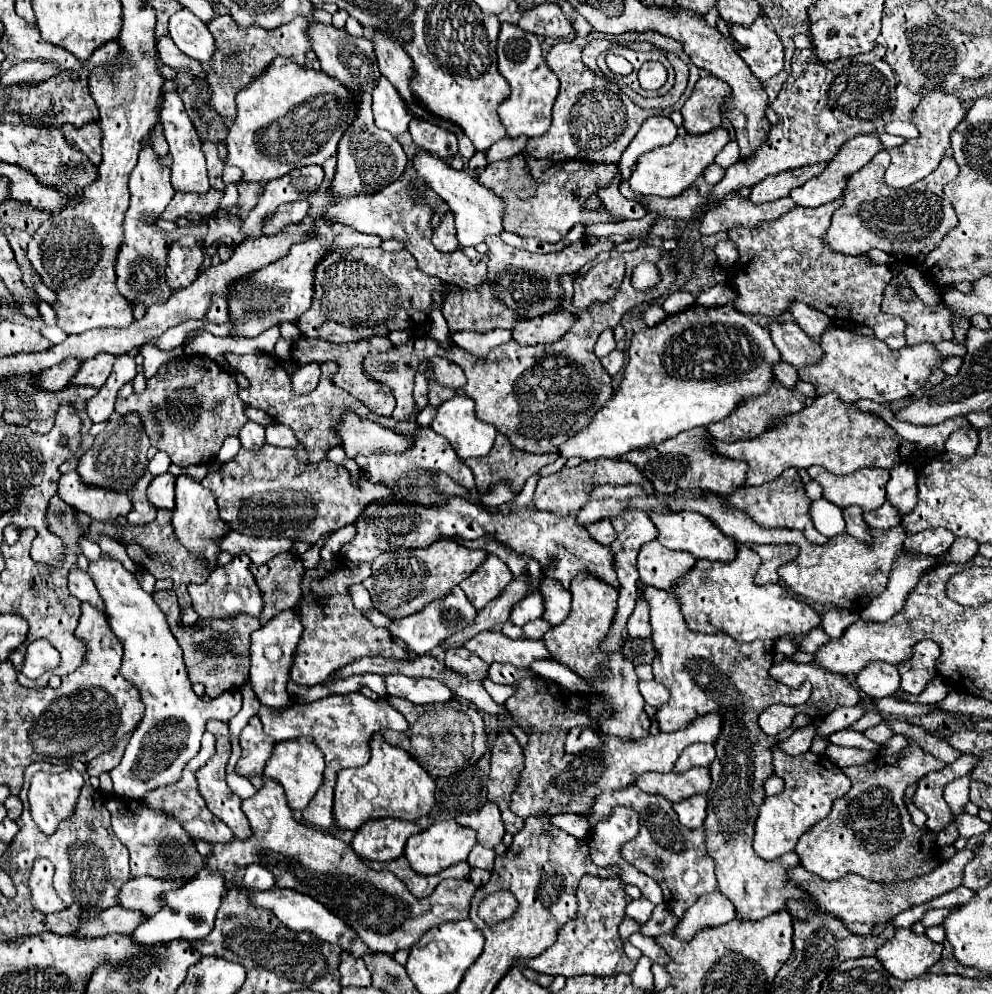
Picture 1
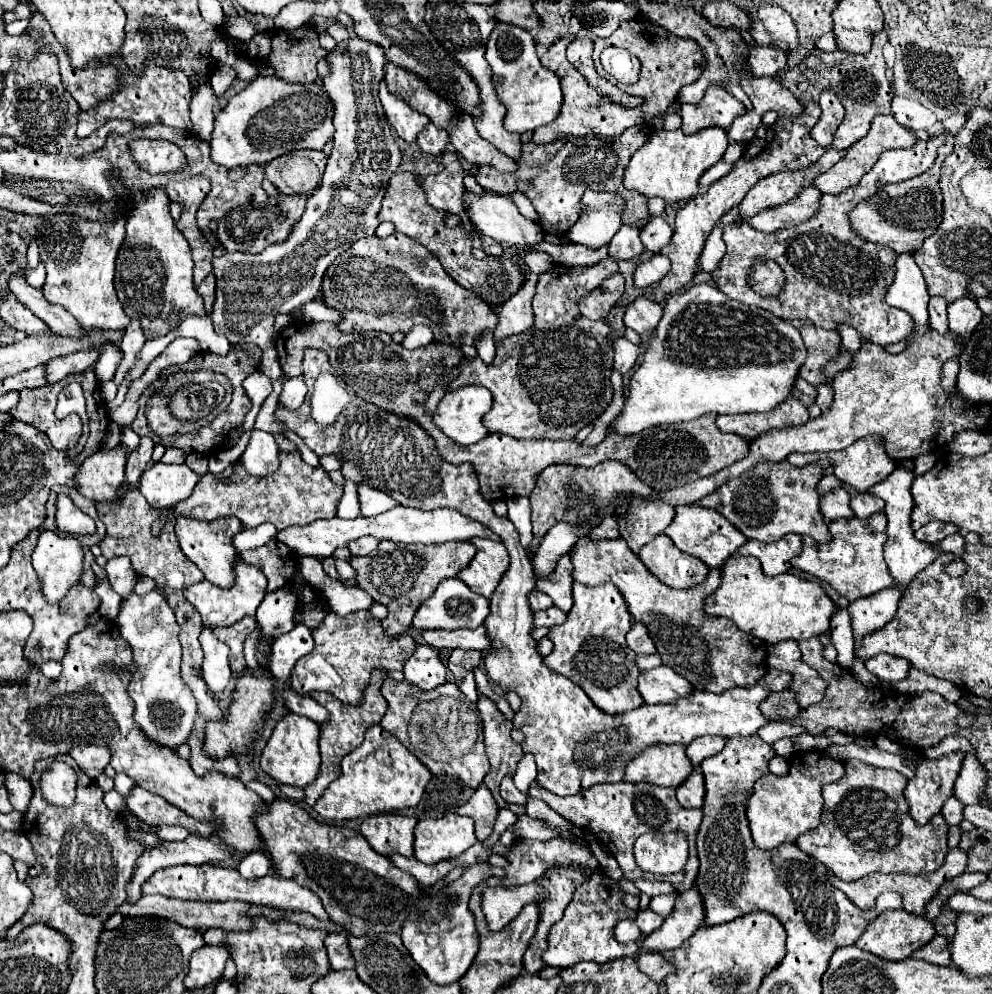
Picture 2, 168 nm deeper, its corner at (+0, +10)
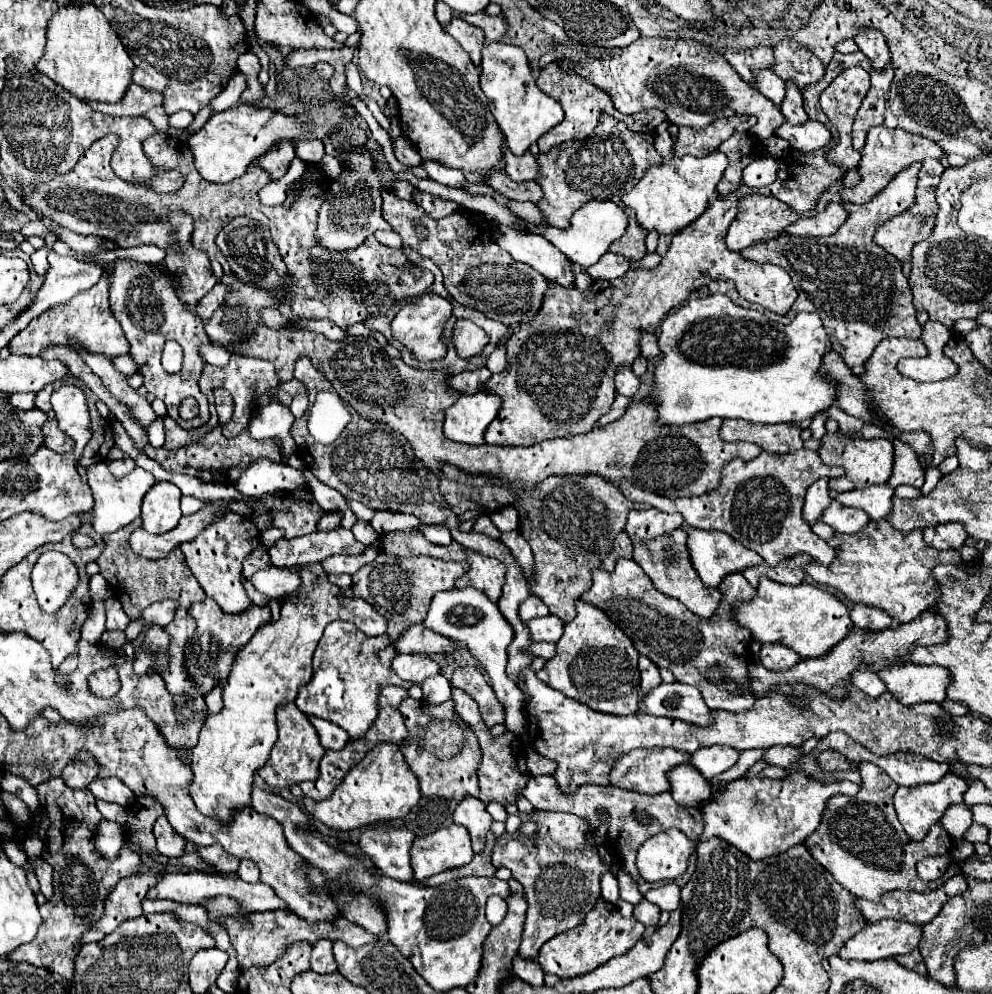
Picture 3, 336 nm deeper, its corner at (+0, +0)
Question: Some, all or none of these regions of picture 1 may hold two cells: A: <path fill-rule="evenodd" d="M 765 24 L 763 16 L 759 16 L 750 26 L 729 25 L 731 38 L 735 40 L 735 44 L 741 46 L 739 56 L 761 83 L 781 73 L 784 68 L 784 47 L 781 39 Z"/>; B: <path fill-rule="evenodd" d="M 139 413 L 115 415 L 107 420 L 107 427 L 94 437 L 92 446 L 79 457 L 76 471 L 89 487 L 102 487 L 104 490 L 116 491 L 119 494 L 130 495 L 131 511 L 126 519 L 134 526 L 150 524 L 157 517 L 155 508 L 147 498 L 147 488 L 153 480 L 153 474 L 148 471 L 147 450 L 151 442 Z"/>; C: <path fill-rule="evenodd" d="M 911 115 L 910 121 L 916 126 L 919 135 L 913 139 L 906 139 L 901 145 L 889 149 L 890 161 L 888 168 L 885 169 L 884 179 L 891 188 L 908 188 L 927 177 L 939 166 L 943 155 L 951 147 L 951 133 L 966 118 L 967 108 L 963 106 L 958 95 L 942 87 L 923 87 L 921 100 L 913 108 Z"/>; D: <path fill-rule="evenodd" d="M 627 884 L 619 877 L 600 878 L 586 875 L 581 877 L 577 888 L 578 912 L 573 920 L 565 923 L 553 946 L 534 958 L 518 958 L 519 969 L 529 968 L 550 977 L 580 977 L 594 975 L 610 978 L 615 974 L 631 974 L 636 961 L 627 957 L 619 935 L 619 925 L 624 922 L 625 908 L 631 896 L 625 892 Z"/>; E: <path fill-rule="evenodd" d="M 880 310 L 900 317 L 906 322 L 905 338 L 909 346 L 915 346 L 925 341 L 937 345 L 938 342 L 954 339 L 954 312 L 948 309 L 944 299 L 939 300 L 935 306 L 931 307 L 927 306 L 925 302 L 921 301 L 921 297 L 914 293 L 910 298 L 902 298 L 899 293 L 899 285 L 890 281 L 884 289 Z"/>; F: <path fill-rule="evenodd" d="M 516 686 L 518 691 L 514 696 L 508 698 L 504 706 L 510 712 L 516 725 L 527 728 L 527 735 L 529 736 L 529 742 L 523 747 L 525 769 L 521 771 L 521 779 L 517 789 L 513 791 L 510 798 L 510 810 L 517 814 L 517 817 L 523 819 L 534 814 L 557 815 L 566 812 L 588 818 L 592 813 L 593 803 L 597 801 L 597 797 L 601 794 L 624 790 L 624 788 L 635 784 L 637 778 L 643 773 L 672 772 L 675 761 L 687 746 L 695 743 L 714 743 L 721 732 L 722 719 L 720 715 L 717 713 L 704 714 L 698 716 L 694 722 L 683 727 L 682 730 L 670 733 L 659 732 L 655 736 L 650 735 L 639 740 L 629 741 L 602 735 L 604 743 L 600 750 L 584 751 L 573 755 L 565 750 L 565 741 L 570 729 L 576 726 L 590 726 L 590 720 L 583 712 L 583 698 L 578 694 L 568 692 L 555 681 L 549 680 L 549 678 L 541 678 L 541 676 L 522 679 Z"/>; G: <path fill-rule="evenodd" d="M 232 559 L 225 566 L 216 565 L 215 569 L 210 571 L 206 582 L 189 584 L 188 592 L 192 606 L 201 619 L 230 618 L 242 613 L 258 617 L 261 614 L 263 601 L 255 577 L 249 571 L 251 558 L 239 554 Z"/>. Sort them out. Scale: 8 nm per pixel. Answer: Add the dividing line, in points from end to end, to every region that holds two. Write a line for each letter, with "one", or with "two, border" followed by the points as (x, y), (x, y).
A: one
B: two, border (147, 471), (136, 480), (130, 494)
C: one
D: one
E: one
F: one
G: one

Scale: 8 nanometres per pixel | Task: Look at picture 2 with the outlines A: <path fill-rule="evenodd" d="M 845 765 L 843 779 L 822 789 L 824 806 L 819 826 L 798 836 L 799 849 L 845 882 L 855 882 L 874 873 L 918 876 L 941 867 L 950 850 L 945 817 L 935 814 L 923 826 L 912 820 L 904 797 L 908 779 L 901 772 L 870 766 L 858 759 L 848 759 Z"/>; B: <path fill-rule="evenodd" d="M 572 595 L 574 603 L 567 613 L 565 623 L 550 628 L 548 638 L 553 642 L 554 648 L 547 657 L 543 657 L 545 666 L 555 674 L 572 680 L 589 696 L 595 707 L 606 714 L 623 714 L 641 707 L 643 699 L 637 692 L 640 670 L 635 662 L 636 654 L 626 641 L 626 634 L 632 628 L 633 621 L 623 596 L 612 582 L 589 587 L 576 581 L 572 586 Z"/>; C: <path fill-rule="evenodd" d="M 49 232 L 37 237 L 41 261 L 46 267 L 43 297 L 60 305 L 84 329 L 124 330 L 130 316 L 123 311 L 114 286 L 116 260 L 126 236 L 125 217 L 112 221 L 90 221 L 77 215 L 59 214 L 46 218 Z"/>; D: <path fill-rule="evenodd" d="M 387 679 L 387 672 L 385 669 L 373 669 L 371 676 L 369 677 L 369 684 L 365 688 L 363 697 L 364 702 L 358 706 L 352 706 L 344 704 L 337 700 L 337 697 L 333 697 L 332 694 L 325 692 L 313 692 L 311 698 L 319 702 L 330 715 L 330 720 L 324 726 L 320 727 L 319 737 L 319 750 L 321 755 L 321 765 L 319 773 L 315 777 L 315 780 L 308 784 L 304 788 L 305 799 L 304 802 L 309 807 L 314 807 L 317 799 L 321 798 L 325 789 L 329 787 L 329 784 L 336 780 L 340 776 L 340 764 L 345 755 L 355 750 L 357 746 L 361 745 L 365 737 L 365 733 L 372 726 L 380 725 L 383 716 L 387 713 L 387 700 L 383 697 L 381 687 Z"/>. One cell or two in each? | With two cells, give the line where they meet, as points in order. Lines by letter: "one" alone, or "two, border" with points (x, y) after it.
A: one
B: one
C: one
D: one

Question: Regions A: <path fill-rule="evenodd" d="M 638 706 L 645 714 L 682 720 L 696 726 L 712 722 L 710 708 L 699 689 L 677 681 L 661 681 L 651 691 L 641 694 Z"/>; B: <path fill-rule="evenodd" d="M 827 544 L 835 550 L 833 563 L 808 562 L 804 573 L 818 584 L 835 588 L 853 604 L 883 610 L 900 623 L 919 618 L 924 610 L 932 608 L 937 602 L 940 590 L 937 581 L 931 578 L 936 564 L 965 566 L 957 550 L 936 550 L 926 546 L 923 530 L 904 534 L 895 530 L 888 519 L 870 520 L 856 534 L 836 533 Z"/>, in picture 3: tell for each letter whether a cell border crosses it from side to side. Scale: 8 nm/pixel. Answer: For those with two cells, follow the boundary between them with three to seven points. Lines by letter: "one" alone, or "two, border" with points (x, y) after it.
A: one
B: one

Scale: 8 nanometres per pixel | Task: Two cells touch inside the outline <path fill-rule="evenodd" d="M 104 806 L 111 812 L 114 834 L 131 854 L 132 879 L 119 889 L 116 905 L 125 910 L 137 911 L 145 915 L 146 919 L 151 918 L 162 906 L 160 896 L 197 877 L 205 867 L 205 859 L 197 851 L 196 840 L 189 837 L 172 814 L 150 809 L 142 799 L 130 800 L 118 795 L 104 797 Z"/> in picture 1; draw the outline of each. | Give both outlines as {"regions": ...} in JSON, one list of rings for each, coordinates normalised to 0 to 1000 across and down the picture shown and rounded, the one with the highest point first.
{"regions":[[[[119,800],[105,802],[105,811],[112,817],[115,839],[132,859],[133,883],[150,881],[185,889],[199,882],[202,875],[207,872],[207,864],[199,856],[198,845],[191,842],[173,819],[160,814],[151,814],[143,804],[131,805],[121,803]]],[[[150,881],[133,883],[120,894],[117,910],[126,915],[138,916],[149,925],[162,913],[161,901],[182,891],[183,888],[178,886],[166,886]]]]}

